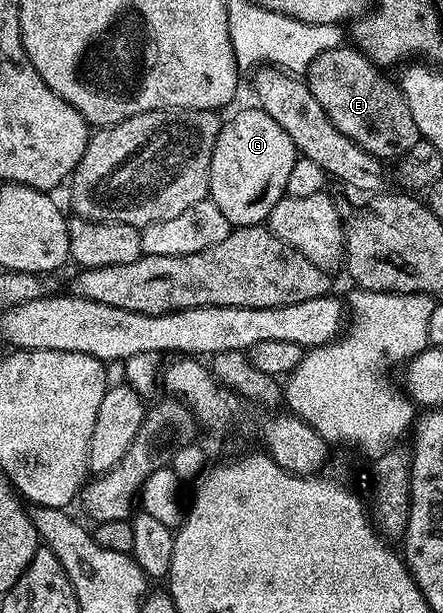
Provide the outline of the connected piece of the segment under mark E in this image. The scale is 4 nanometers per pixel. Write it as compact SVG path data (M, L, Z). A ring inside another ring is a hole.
M344 45L337 49L329 49L316 57L307 66L305 82L313 93L313 97L317 97L317 105L321 105L321 109L325 109L329 121L333 121L333 125L337 125L337 129L342 135L352 139L370 155L398 157L409 149L413 149L413 145L417 145L420 138L419 130L417 125L413 125L413 113L409 113L409 105L405 101L402 91L392 80L390 83L382 74L386 75L362 51L354 46Z

